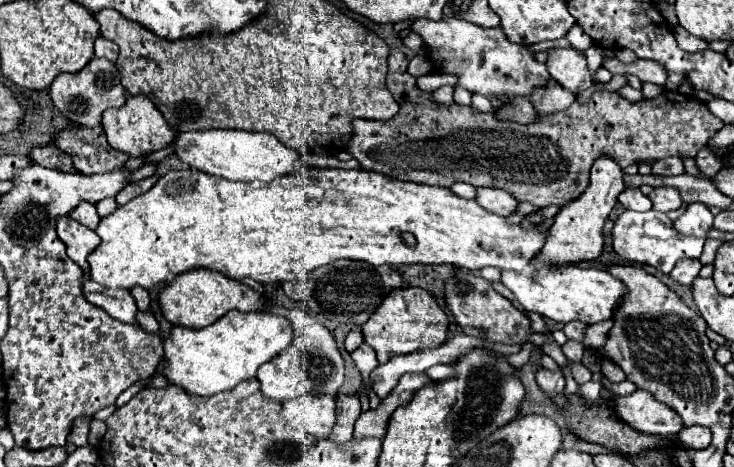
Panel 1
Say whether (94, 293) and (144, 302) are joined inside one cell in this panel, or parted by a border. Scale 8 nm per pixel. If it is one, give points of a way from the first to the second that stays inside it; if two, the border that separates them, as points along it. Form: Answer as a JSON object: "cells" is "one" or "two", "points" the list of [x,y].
{"cells":"two","points":[[129,289],[130,294],[132,294],[133,299],[136,301],[136,306],[138,307],[138,310]]}

